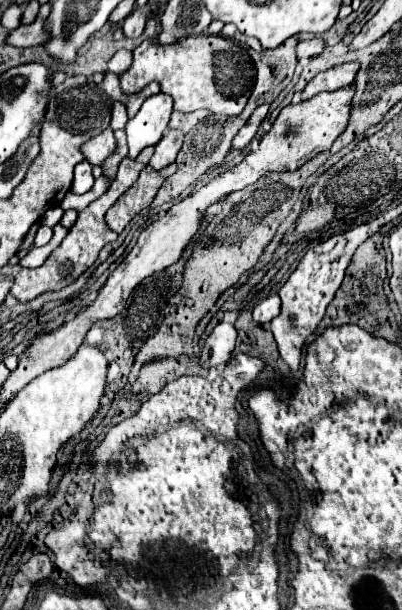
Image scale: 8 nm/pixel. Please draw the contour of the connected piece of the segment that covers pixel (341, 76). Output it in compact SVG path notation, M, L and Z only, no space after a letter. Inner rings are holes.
M350 61L350 63L342 63L336 65L324 73L318 73L304 89L302 99L310 99L322 91L336 91L340 87L346 87L354 81L354 75L358 73L358 63Z

